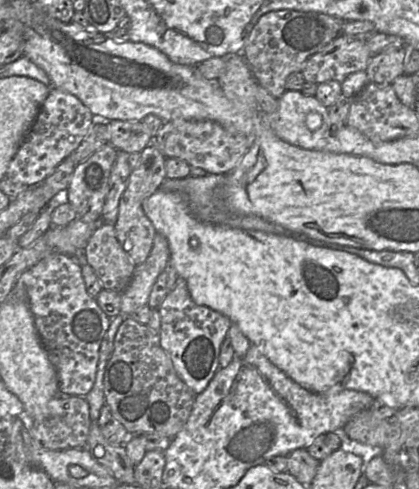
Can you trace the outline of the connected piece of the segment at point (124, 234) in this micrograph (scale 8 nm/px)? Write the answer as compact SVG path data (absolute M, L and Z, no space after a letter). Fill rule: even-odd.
M152 142L141 153L139 166L131 172L128 185L120 199L117 221L115 223L116 237L122 249L130 257L135 266L142 264L148 257L154 241L156 230L145 215L143 201L160 189L166 179L166 157Z

